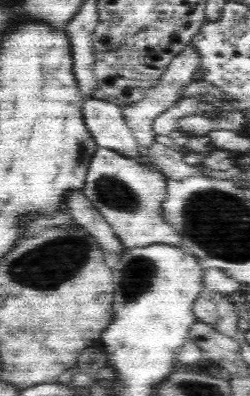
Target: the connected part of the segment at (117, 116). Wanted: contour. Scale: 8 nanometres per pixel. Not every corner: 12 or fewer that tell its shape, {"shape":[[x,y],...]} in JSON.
{"shape":[[89,97],[83,121],[98,147],[159,170],[144,154],[122,106]]}

